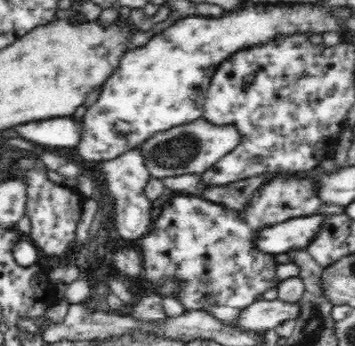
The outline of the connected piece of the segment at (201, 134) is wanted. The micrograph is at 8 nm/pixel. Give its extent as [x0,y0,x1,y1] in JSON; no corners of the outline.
[140,118,241,178]

